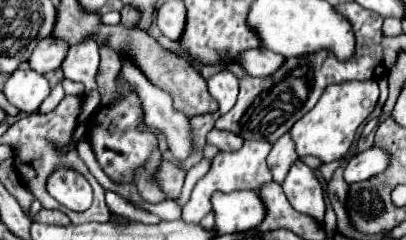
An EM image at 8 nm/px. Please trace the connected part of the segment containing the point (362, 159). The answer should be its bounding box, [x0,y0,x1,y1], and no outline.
[343,148,389,184]

